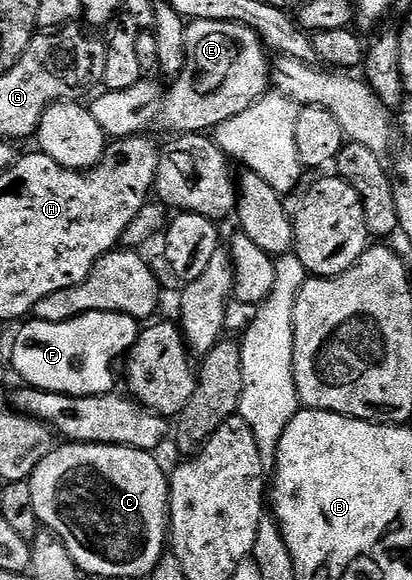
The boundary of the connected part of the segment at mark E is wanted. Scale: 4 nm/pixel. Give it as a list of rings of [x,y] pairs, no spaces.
[[[190,20],[185,29],[185,65],[178,76],[172,77],[169,89],[166,90],[163,85],[156,84],[153,78],[142,78],[135,86],[131,86],[131,90],[119,90],[118,92],[102,91],[101,96],[97,96],[93,100],[93,104],[88,105],[90,114],[95,118],[95,122],[99,122],[99,126],[103,129],[106,137],[120,138],[122,136],[139,136],[142,134],[152,133],[152,128],[162,128],[165,132],[173,132],[169,134],[205,134],[210,130],[216,130],[223,122],[227,122],[231,118],[235,118],[239,114],[243,114],[243,110],[250,108],[253,103],[260,100],[266,95],[271,88],[271,60],[267,55],[267,49],[261,43],[260,36],[253,32],[247,26],[242,24],[232,24],[231,22],[215,22],[214,20]]]

